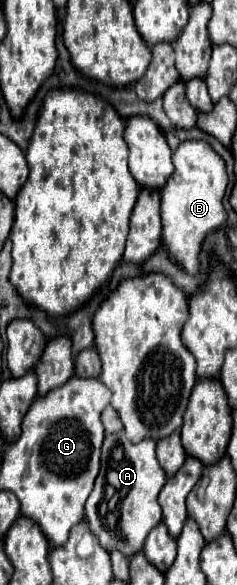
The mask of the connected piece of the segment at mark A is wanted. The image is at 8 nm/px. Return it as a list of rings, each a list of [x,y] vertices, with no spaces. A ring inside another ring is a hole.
[[[124,432],[104,438],[102,464],[86,502],[86,518],[106,550],[120,550],[126,556],[142,552],[146,534],[162,520],[158,494],[164,484],[166,474],[156,460],[156,442],[132,444]]]

